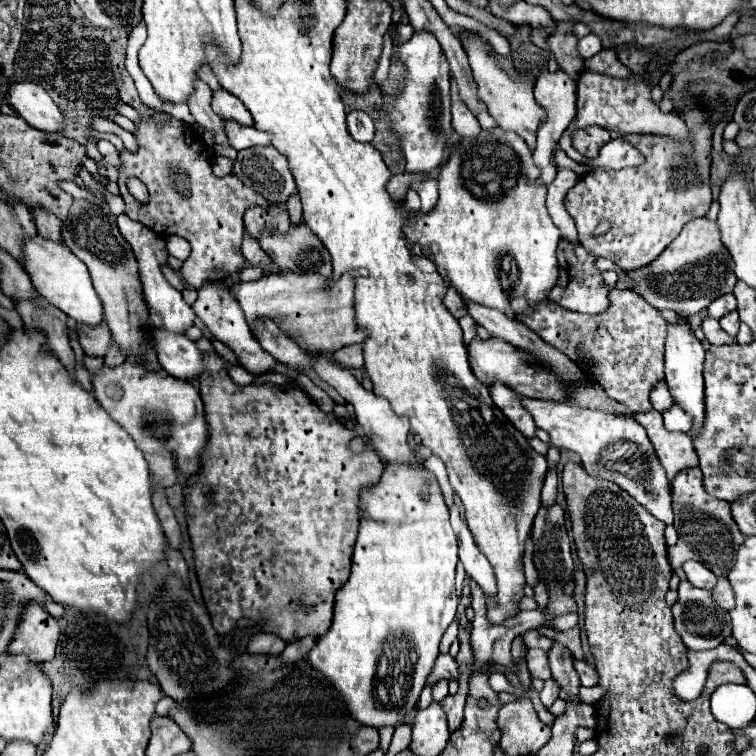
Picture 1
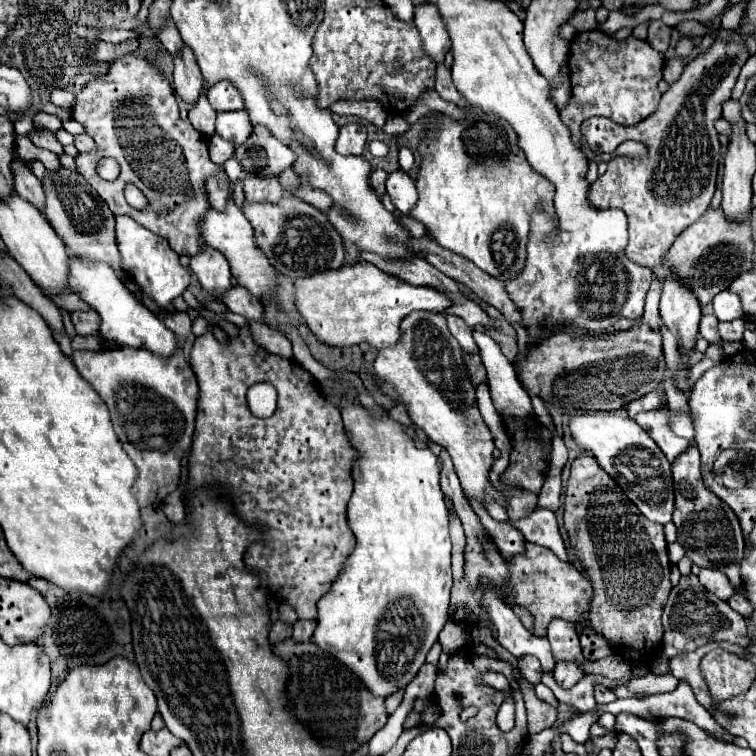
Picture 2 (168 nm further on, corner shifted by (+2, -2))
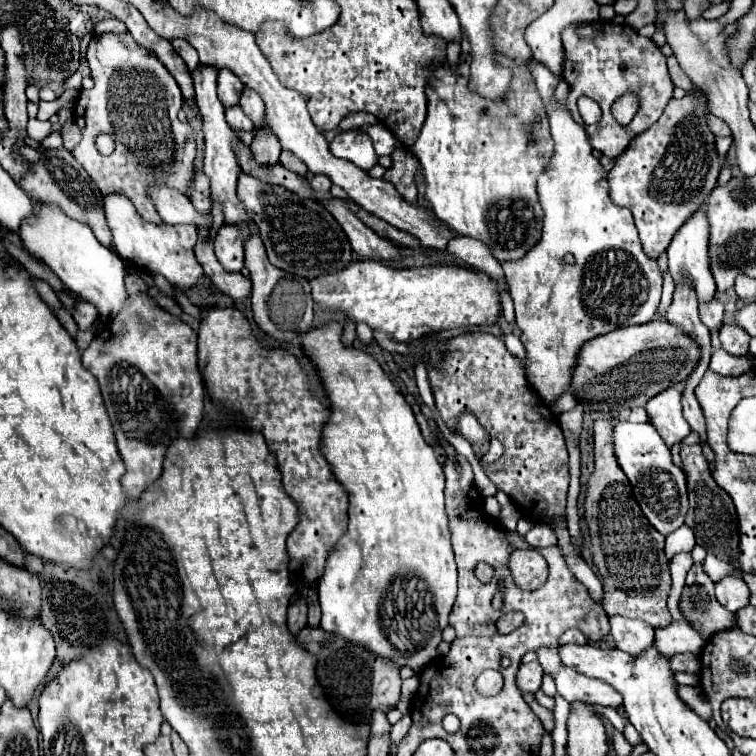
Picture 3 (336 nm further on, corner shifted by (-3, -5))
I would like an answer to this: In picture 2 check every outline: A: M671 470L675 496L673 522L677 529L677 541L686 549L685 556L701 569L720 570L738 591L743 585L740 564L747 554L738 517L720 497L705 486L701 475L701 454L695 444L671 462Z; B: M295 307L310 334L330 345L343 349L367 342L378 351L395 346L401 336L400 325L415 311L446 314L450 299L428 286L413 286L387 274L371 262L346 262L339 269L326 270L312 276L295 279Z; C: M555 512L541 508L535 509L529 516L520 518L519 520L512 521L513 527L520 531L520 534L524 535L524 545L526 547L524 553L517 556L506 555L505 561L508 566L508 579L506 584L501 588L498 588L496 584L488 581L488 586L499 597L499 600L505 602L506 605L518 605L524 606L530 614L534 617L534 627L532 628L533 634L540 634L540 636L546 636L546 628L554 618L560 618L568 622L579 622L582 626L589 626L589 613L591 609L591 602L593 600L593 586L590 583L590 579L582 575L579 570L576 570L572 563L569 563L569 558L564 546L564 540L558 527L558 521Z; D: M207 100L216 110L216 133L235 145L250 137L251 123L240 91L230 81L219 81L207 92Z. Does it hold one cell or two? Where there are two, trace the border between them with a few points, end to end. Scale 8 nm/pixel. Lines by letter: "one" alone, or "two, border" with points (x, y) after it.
A: one
B: one
C: two, border (525, 541), (547, 547), (558, 558), (568, 563)
D: two, border (244, 110), (220, 111), (217, 113)

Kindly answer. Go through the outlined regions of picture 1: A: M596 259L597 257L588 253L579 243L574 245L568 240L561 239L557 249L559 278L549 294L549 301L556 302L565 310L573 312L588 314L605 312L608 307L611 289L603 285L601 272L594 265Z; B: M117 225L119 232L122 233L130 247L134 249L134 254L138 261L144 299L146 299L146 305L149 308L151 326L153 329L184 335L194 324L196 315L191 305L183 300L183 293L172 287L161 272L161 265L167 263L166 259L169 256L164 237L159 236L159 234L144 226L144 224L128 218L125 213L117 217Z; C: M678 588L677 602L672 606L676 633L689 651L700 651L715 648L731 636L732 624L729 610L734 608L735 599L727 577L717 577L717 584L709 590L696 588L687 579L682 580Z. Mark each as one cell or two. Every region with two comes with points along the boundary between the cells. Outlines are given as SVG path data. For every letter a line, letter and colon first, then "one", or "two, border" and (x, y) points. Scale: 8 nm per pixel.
A: one
B: one
C: two, border (711, 591), (712, 600), (728, 611)

